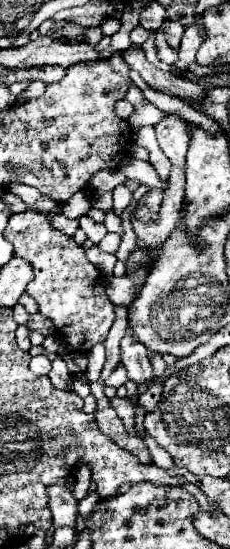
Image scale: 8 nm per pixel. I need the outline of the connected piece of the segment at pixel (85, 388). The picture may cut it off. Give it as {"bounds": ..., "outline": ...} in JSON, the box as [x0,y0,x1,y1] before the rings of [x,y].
{"bounds":[71,374,91,398],"outline":[[[73,374],[71,388],[73,388],[73,392],[75,392],[77,396],[81,396],[81,398],[85,398],[85,396],[91,394],[91,392],[89,392],[89,382],[83,380],[83,374]]]}

